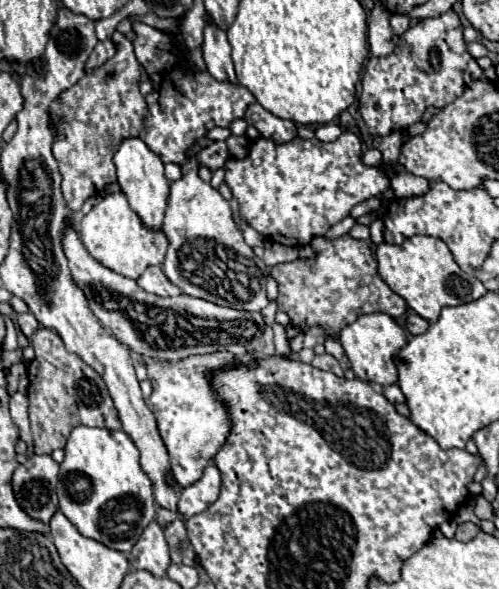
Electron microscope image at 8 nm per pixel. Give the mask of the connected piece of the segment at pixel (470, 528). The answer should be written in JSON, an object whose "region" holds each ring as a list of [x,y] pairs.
{"region":[[[461,523],[457,527],[457,533],[455,533],[455,539],[457,541],[471,541],[475,535],[477,535],[479,527],[475,523]]]}

